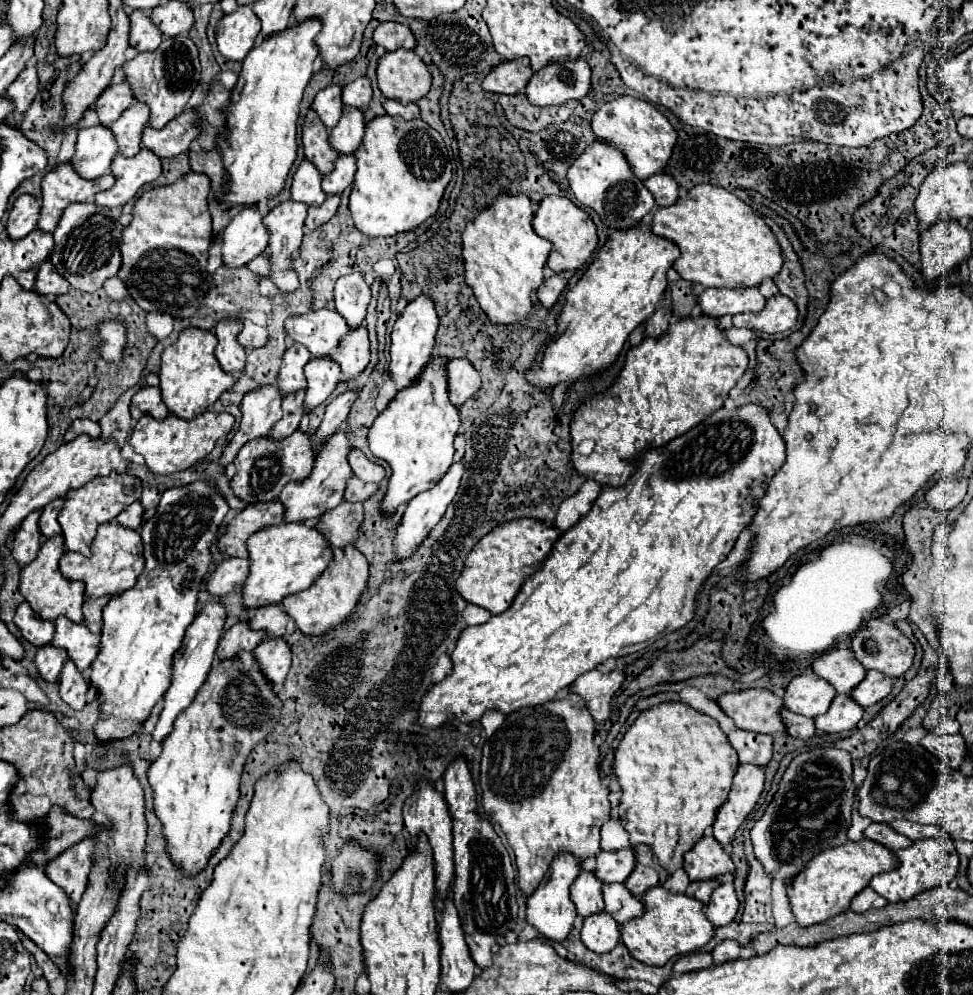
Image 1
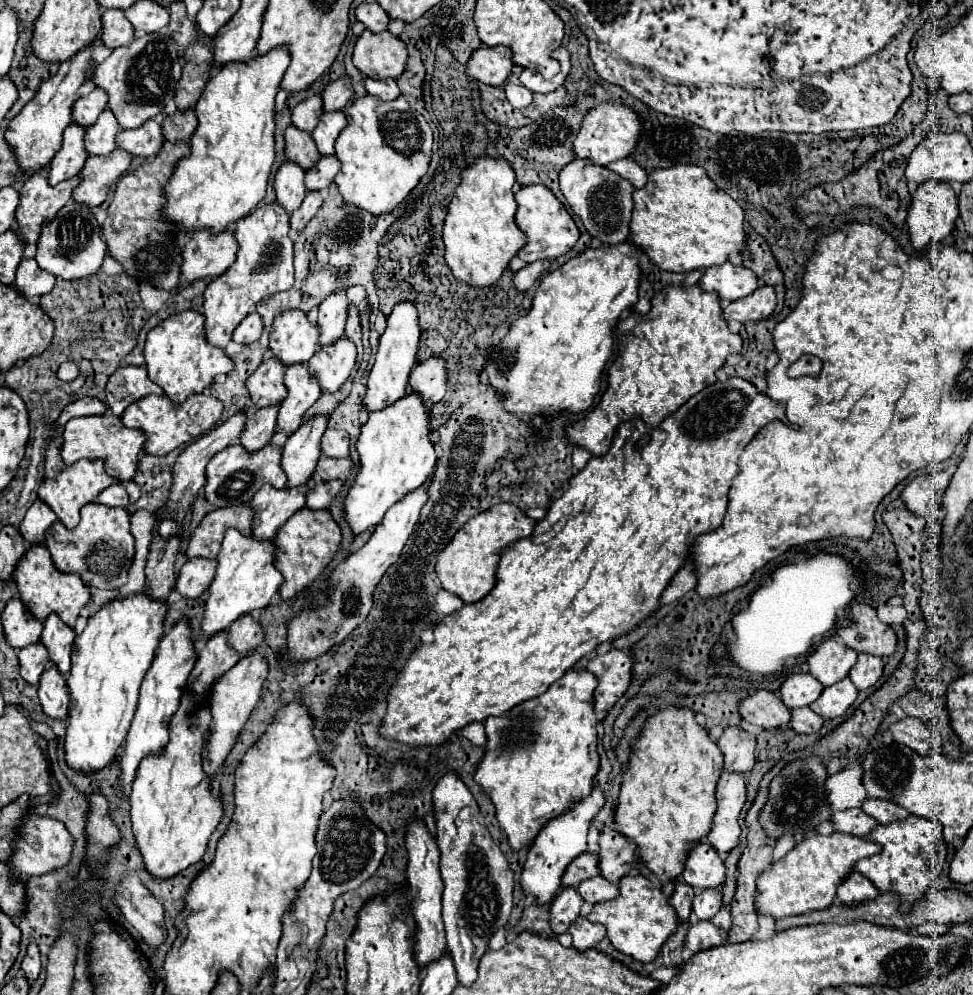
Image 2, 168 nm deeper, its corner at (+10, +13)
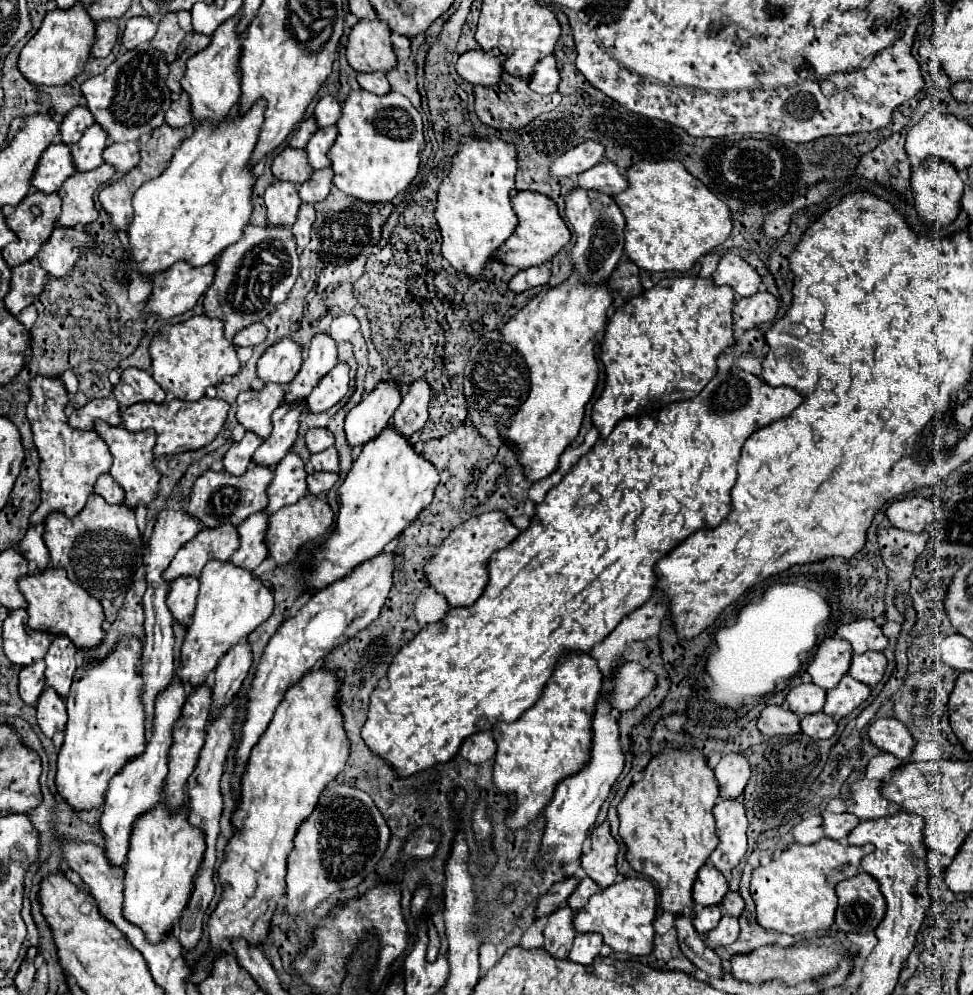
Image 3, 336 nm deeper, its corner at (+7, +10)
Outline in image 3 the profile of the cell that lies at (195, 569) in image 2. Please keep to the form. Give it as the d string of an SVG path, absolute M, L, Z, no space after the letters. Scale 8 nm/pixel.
M179 577L171 583L167 595L167 607L177 623L187 625L195 609L195 597L199 591L199 581L195 577Z

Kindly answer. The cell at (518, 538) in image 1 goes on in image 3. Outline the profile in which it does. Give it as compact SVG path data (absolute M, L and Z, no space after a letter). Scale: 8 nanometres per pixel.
M489 511L471 517L463 525L455 527L447 535L447 539L439 545L439 551L427 561L423 569L427 583L447 599L449 607L469 607L481 597L489 581L489 573L487 573L489 557L495 551L507 547L519 533L521 531L511 525L511 521L503 511Z

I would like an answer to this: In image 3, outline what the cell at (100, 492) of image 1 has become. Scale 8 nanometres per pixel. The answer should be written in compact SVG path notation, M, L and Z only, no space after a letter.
M37 375L29 381L29 403L27 419L33 431L33 443L39 453L39 477L41 477L41 505L29 517L31 525L43 523L47 513L61 511L67 517L75 517L83 507L87 497L93 493L93 483L109 471L113 457L107 443L97 433L85 433L69 427L65 407L69 403L69 393L61 379Z

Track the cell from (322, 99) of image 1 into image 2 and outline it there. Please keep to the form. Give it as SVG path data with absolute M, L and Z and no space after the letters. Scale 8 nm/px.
M312 94L310 98L302 100L298 106L294 106L292 110L292 124L300 130L308 130L312 132L320 120L320 114L324 112L322 108L322 96L320 94Z

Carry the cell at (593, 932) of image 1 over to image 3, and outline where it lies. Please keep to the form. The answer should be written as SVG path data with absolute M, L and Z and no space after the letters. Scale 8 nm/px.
M587 933L587 935L575 935L573 947L569 951L569 959L579 965L591 965L593 959L599 955L599 949L603 945L603 939L597 933Z

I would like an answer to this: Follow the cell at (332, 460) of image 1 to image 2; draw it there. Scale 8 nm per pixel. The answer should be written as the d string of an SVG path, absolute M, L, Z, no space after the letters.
M310 478L306 484L294 486L294 488L282 488L276 490L274 486L262 486L250 506L256 510L254 530L252 536L258 540L274 538L276 530L300 508L306 504L306 496L314 486L314 478Z

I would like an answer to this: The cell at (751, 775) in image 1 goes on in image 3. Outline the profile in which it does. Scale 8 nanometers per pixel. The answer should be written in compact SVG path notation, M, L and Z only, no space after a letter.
M741 799L719 801L713 807L713 815L717 821L717 837L719 845L711 853L709 861L721 873L729 873L737 867L747 851L747 817Z

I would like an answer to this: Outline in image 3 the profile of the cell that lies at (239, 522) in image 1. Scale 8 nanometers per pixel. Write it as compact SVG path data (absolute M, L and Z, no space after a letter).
M235 525L201 529L197 537L193 537L191 541L187 541L187 545L179 549L171 565L167 567L167 573L163 573L163 579L171 583L177 577L193 577L193 575L199 577L207 561L211 559L229 561L237 547L239 547L239 535Z

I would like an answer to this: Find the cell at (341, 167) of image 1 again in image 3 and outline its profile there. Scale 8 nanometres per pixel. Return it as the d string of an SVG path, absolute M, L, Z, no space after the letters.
M329 167L321 169L321 171L313 171L309 181L305 181L299 187L299 199L303 203L315 205L315 203L323 201L329 195L331 187L333 187L333 171Z

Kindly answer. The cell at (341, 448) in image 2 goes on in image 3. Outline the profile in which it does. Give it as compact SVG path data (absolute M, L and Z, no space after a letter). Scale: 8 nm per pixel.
M309 429L305 433L305 445L309 449L309 453L319 453L327 447L331 447L335 443L335 437L329 429Z

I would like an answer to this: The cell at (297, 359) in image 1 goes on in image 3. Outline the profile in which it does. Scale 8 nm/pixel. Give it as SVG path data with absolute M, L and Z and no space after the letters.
M267 383L261 391L245 391L237 397L237 421L245 431L267 439L271 433L271 413L283 401L283 387Z

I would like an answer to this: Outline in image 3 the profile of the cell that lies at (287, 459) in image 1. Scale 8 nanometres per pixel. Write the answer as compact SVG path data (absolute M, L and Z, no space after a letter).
M255 465L253 469L247 469L247 473L239 477L227 475L223 471L205 471L193 485L187 511L205 529L215 529L217 525L225 525L225 523L239 525L249 515L263 511L267 507L265 489L271 483L271 479L273 479L273 471L269 467L259 467L259 465Z

